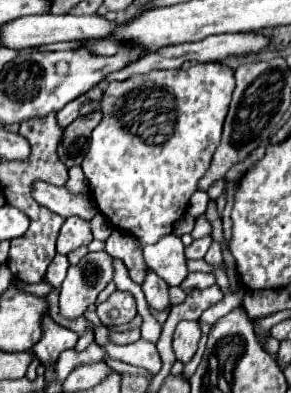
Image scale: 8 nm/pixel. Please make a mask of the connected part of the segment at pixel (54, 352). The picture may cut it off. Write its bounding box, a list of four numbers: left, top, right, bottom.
[32,317,78,367]

